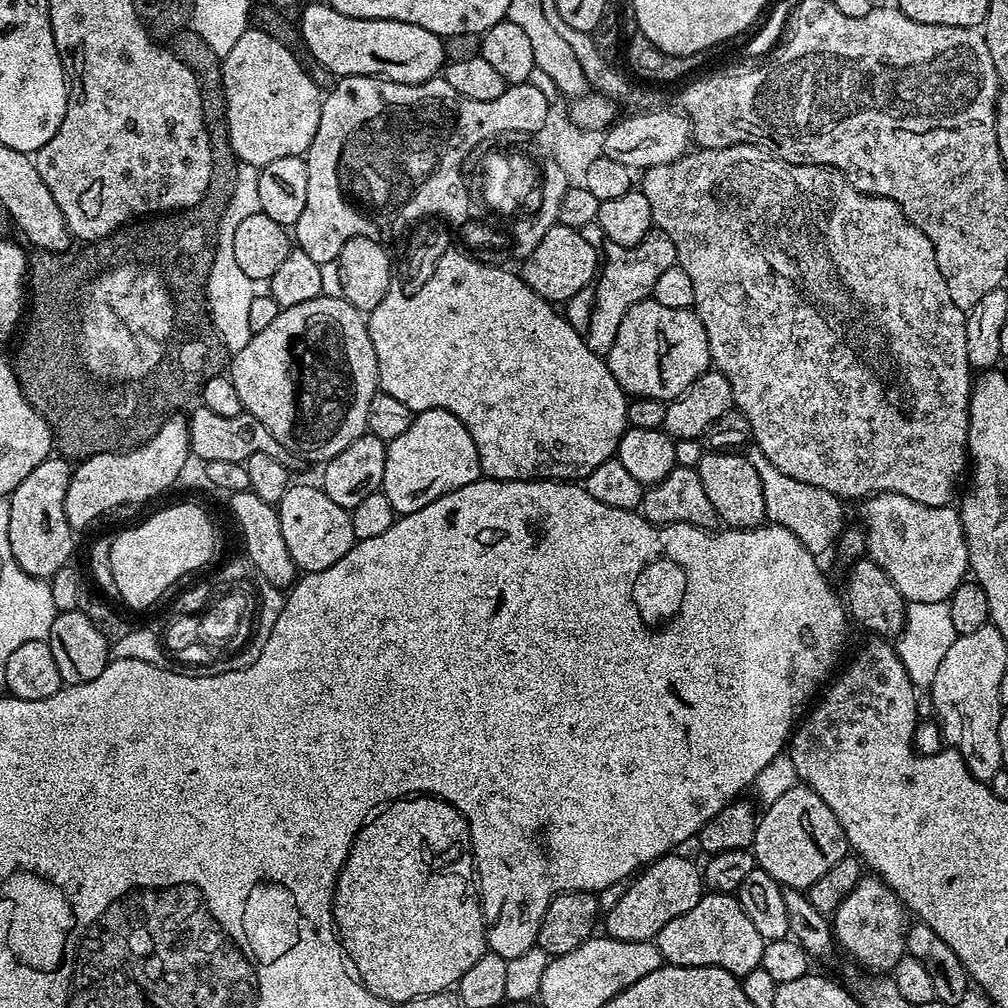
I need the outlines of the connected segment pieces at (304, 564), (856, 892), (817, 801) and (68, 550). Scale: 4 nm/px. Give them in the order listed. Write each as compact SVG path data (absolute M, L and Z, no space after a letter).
M293 483L278 505L282 539L286 541L286 550L290 550L290 558L294 558L301 573L317 572L334 566L334 562L349 552L357 541L351 511L326 498L323 488L312 484Z
M868 874L857 882L854 890L850 890L850 894L846 894L846 898L842 898L835 912L831 913L832 935L835 943L840 943L841 950L846 955L853 956L864 967L861 969L872 974L888 974L891 973L892 967L906 955L906 919L904 920L904 916L906 917L904 903L892 893L890 886L885 884L879 876Z
M798 786L794 790L782 794L778 802L767 805L759 817L754 842L752 843L751 853L756 857L756 866L761 868L770 878L774 878L784 888L798 888L807 890L811 884L818 882L834 862L838 862L842 857L849 855L850 849L848 839L830 806L814 794L814 790L807 786Z
M53 454L43 460L30 475L12 491L9 499L10 549L14 558L28 575L51 578L54 573L65 567L72 556L72 536L74 530L66 518L66 492L74 471L69 461Z

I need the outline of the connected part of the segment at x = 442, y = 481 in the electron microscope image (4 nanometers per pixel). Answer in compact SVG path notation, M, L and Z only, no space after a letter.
M441 408L417 412L410 430L387 441L386 474L382 491L398 514L422 510L442 494L450 494L470 482L481 479L480 459L474 438L454 414Z

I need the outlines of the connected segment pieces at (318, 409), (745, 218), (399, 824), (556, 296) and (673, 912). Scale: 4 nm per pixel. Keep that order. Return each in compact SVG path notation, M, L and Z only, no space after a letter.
M323 294L318 298L310 298L310 302L301 302L298 306L281 308L278 318L274 318L274 322L270 322L270 326L266 326L266 330L253 332L250 342L246 342L246 346L242 346L242 350L233 359L230 375L234 382L234 390L238 390L238 398L242 398L245 412L249 416L258 418L258 422L262 422L262 426L266 426L266 430L270 430L270 434L274 434L274 438L278 438L278 442L282 442L282 446L286 446L289 453L296 455L297 452L298 455L305 456L308 460L317 460L317 462L334 458L334 454L342 454L342 450L346 450L346 446L350 446L350 442L354 442L354 438L364 435L366 410L370 407L370 398L374 398L380 383L378 358L374 354L374 342L370 342L365 313L356 309L343 296L325 296Z
M735 144L735 145L734 145L734 146L726 146L726 147L725 147L725 148L700 148L700 149L699 149L699 150L692 150L692 151L689 151L689 152L688 152L688 153L687 153L687 155L684 155L684 156L682 156L682 157L679 157L679 158L678 158L678 159L677 159L677 160L676 160L676 161L674 161L674 162L673 162L673 163L672 163L672 164L666 164L666 165L655 165L655 166L654 166L654 167L653 167L653 168L645 168L645 169L643 169L643 172L642 172L642 175L641 175L641 176L644 176L644 177L642 177L642 178L641 178L641 180L640 180L640 177L639 177L639 180L638 180L638 188L639 188L639 191L641 191L641 192L644 192L644 193L645 193L645 194L646 194L646 199L648 199L648 200L649 200L649 202L650 202L650 210L651 210L651 211L652 211L652 223L653 223L653 225L655 225L655 227L656 227L656 228L657 228L657 229L659 229L659 231L661 231L661 232L664 232L664 233L665 233L665 234L666 234L666 238L670 238L670 242L674 242L674 250L675 250L675 251L676 251L676 262L677 262L677 264L679 264L679 266L680 266L680 268L681 268L681 269L682 269L682 270L686 270L686 274L687 274L687 276L689 276L689 278L690 278L690 282L691 282L691 284L692 284L692 285L694 285L694 298L695 298L695 299L696 299L696 302L695 302L695 305L694 305L694 311L695 311L695 312L696 312L696 313L698 313L698 315L699 315L699 316L700 316L700 321L702 321L702 323L703 323L703 324L704 324L704 325L705 325L705 326L706 326L706 338L707 338L707 339L708 339L708 345L709 345L709 346L710 346L710 354L711 354L711 355L712 355L712 364L713 364L713 365L714 365L714 368L715 368L715 371L718 371L718 372L721 372L721 373L722 373L722 375L724 375L724 377L725 377L725 378L726 378L726 382L730 382L730 386L731 386L731 387L732 387L732 403L733 403L733 405L734 405L734 408L735 408L735 411L738 411L738 412L741 412L741 414L742 414L742 415L744 415L744 416L745 416L745 418L747 418L747 420L748 420L748 421L749 421L749 422L750 422L750 426L751 426L751 427L752 427L752 440L753 440L753 441L754 441L754 444L755 444L755 447L757 447L757 448L760 448L760 449L761 449L761 450L762 450L762 454L766 454L766 458L768 458L768 459L769 459L769 460L770 460L770 462L772 462L772 463L773 463L773 464L774 464L774 466L776 466L776 467L777 467L777 468L778 468L778 470L782 470L782 474L790 474L790 478L794 478L794 479L795 479L795 480L797 480L797 481L798 481L798 482L806 482L806 483L807 483L807 484L809 484L809 485L810 485L810 486L814 486L814 487L815 487L815 488L821 488L821 490L823 490L823 492L829 492L829 493L830 493L830 494L834 494L834 495L835 495L835 496L838 496L838 497L840 497L840 499L841 499L841 501L844 501L844 502L849 502L849 501L848 501L848 500L856 500L856 501L855 501L855 502L860 502L860 501L863 501L863 500L864 500L864 499L865 499L865 498L867 498L867 497L869 497L869 496L875 496L875 495L876 495L876 493L877 493L877 492L893 492L893 493L894 493L894 494L902 494L902 495L903 495L903 496L904 496L904 497L905 497L905 498L906 498L906 499L907 499L907 500L913 500L913 501L914 501L914 502L918 502L918 503L919 503L919 504L920 504L920 505L921 505L921 506L923 506L923 507L924 507L924 508L947 508L947 507L949 507L949 505L951 505L951 504L952 504L952 503L953 503L953 501L952 501L952 495L954 495L954 494L955 494L955 492L956 492L956 483L958 483L958 482L959 482L959 480L960 480L960 475L962 475L962 474L963 474L963 472L964 472L964 468L965 468L965 472L966 472L966 465L967 465L967 464L968 464L968 463L969 463L969 460L970 460L970 457L969 457L969 455L968 455L968 399L969 399L969 397L971 397L971 396L972 396L972 386L973 386L973 383L974 383L974 372L973 372L973 369L972 369L972 368L971 368L971 367L970 367L970 365L969 365L969 363L968 363L968 351L967 351L967 350L966 350L966 312L965 312L965 309L963 309L963 308L959 308L959 307L958 307L958 306L954 306L954 301L952 301L952 299L950 299L950 290L946 290L946 278L942 278L942 270L938 270L938 258L937 258L937 257L936 257L936 255L935 255L935 254L934 254L934 246L933 246L933 245L932 245L932 243L931 243L931 242L930 242L930 238L926 238L926 234L922 234L922 230L918 230L918 226L914 226L914 225L913 225L913 224L911 224L911 222L910 222L910 221L909 221L909 220L908 220L908 219L907 219L907 218L906 218L906 214L902 214L902 210L901 210L901 209L900 209L900 207L898 207L898 206L897 206L897 205L896 205L896 203L895 203L895 202L893 202L893 201L892 201L892 200L887 200L887 199L886 199L886 198L882 198L882 197L881 197L881 196L871 196L871 195L870 195L870 194L866 194L866 193L865 193L865 192L859 192L859 190L857 190L857 188L855 188L855 187L854 187L854 186L853 186L853 184L852 184L852 183L851 183L851 182L850 182L850 181L848 181L848 179L847 179L847 178L846 178L846 177L844 177L844 175L842 175L842 173L841 173L841 172L836 172L836 171L834 171L834 169L832 169L832 168L825 168L825 167L824 167L824 165L823 165L823 164L795 164L795 163L794 163L794 162L786 162L786 161L785 161L785 160L783 160L783 159L782 159L782 158L778 158L778 157L777 157L777 156L775 156L775 155L774 155L774 154L773 154L773 153L772 153L772 152L767 152L767 151L766 151L766 149L765 149L765 148L760 148L760 147L759 147L759 146L757 146L757 145L756 145L756 144Z
M423 794L394 800L379 809L354 838L344 868L336 880L336 893L332 895L332 919L336 922L347 959L360 983L368 987L370 994L390 1001L393 1006L403 1006L410 998L418 998L422 994L446 992L453 986L459 985L462 974L466 974L466 970L470 970L470 966L474 966L474 962L478 962L478 958L482 958L488 948L488 939L484 933L484 910L480 907L478 884L474 879L472 836L468 832L468 821L465 820L464 815L453 804Z
M557 222L550 230L546 230L546 238L534 246L534 250L526 257L523 257L522 275L526 286L534 290L544 300L553 302L566 302L582 286L586 286L591 280L596 279L598 267L598 253L586 238L582 238L579 228L571 228Z
M680 854L659 856L640 869L635 879L628 884L626 894L618 898L614 910L603 917L602 928L607 935L622 942L655 941L666 922L678 918L678 914L686 914L686 910L692 909L700 901L706 892L701 869L697 865L695 868L686 857L676 855Z

